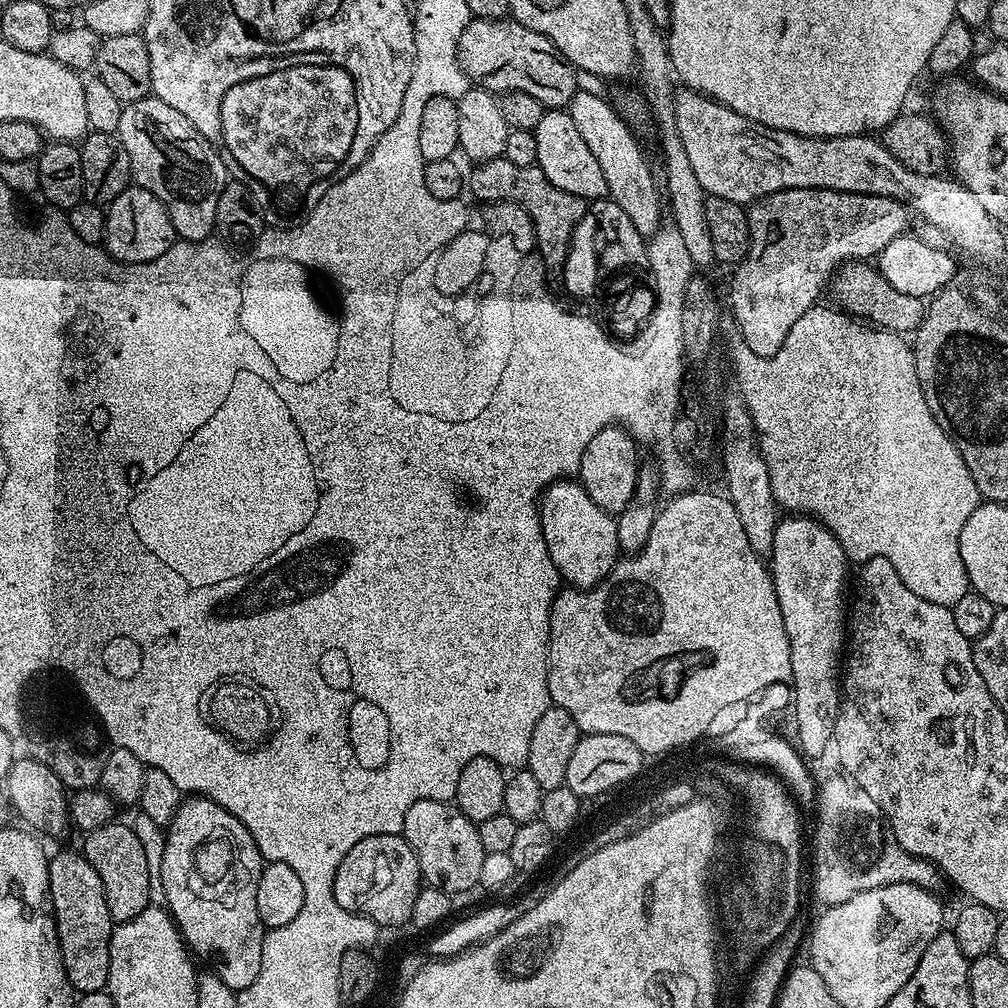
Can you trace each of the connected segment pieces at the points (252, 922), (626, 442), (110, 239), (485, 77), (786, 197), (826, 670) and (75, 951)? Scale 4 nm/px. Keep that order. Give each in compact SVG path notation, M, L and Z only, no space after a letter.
M195 794L181 799L178 810L166 825L166 832L168 837L160 852L160 872L158 868L158 884L164 887L165 892L163 903L176 921L184 943L238 994L242 989L249 988L258 978L258 970L262 970L262 942L266 929L258 918L258 878L262 867L260 846L254 842L246 826L234 818L234 814L213 800Z
M623 426L604 428L586 446L578 473L579 483L583 484L586 494L602 506L602 510L619 514L630 505L638 482L642 459L638 453L638 441Z
M130 186L114 202L107 205L104 217L103 247L115 260L124 264L141 264L150 262L176 243L178 237L170 222L170 214L166 214L166 206L150 194L150 190L139 186Z
M473 18L462 34L460 49L456 57L461 70L467 74L469 81L475 87L485 88L487 92L493 94L525 92L538 98L538 102L542 102L545 109L548 110L567 109L578 91L578 85L576 85L577 69L565 60L564 55L554 46L554 42L550 42L550 38L530 30L525 24L520 24L514 18L502 20L477 20Z
M784 188L781 192L775 192L769 196L763 196L755 204L747 209L748 225L750 226L750 246L746 258L735 265L732 276L732 316L736 319L736 328L740 331L743 347L748 348L754 354L759 356L773 356L778 354L782 342L786 342L786 334L790 334L790 326L806 314L806 310L817 307L820 291L829 287L830 281L837 268L849 260L867 261L869 258L879 257L880 251L894 238L905 235L909 231L908 214L909 209L901 201L892 200L889 196L871 196L870 194L858 194L857 192L839 192L829 188Z
M788 514L774 530L774 546L770 553L770 571L776 587L778 604L782 609L783 625L790 638L792 708L796 710L796 726L800 752L810 760L820 757L831 747L834 724L840 709L842 690L842 659L846 644L848 601L844 590L844 579L848 576L850 561L838 538L819 520L803 514Z
M79 851L53 855L48 862L48 893L52 895L52 911L56 914L56 933L60 943L60 953L66 978L70 982L73 993L105 991L108 987L110 938L114 921L106 906L106 894L102 890L102 878L98 878L98 870L94 870L94 866L90 866L90 862Z

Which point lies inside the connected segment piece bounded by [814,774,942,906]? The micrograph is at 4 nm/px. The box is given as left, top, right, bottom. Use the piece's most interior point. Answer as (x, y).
(856, 850)

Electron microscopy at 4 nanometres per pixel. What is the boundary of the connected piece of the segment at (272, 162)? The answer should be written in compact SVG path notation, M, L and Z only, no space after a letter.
M299 64L230 86L230 90L226 90L226 98L222 98L220 117L224 147L234 154L242 170L258 178L258 182L262 182L277 201L296 204L319 180L327 181L327 176L336 167L339 169L347 158L358 126L356 87L350 74L338 66Z

